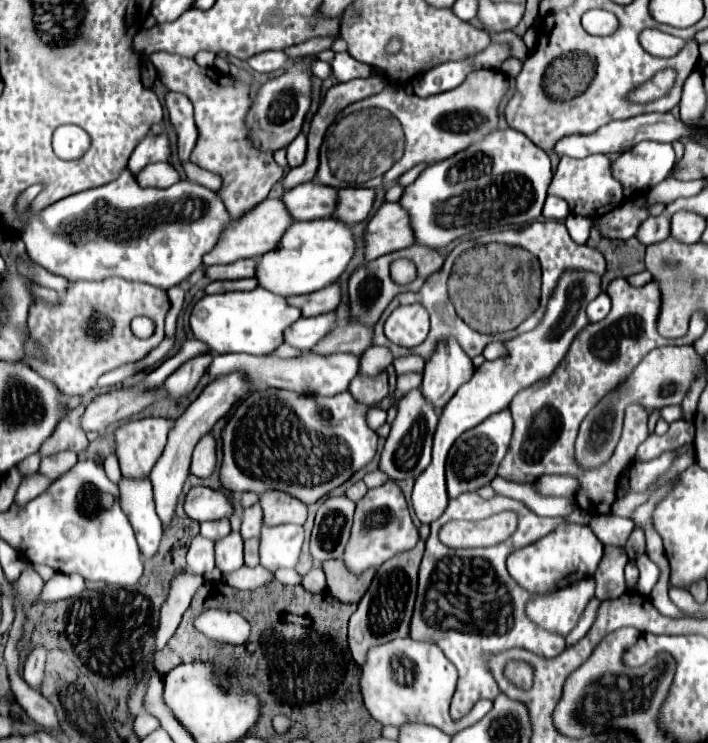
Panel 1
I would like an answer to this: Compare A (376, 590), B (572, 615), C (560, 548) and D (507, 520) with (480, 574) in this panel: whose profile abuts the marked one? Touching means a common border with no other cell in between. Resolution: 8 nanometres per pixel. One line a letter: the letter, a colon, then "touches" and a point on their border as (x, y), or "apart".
A: touches (416, 594)
B: touches (537, 624)
C: touches (532, 543)
D: touches (470, 547)

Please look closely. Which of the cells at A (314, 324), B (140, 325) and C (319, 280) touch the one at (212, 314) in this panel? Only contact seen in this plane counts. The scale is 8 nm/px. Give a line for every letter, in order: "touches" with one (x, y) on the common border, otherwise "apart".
A: touches (291, 325)
B: apart
C: touches (272, 291)

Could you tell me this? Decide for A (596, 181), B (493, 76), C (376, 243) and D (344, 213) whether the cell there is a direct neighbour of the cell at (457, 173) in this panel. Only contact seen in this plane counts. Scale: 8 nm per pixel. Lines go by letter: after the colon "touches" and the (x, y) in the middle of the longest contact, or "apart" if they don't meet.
A: touches (550, 183)
B: touches (465, 148)
C: touches (410, 220)
D: apart

